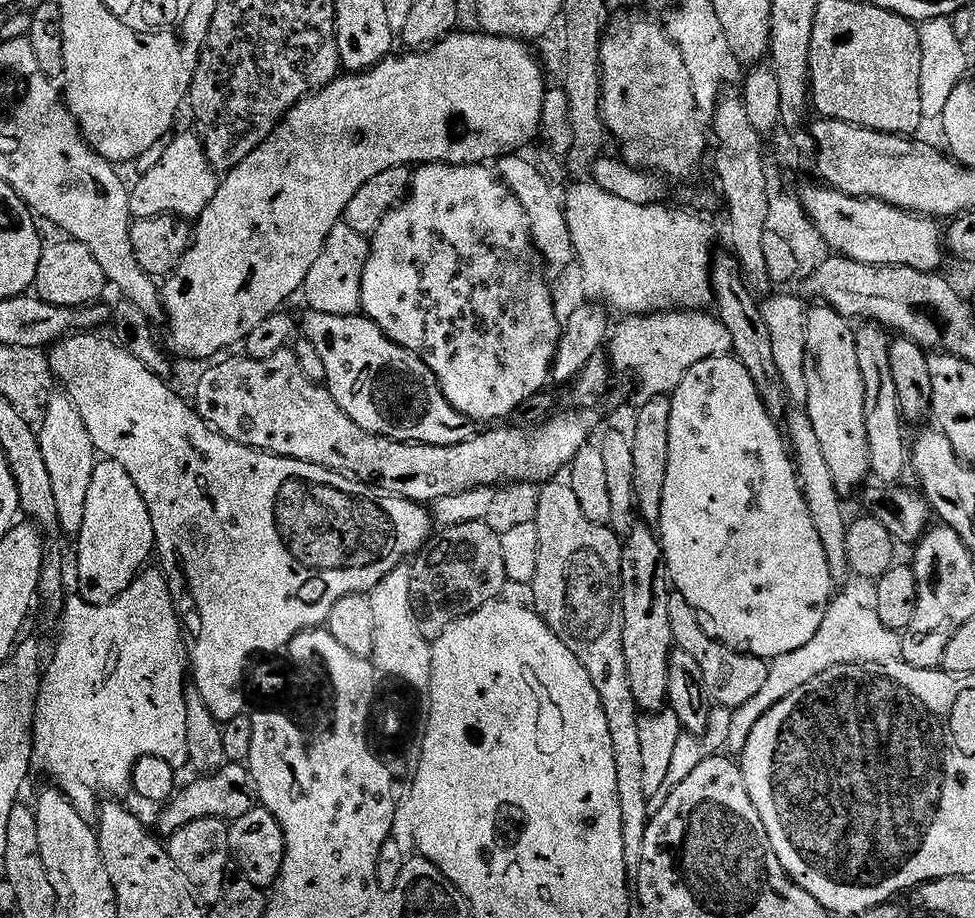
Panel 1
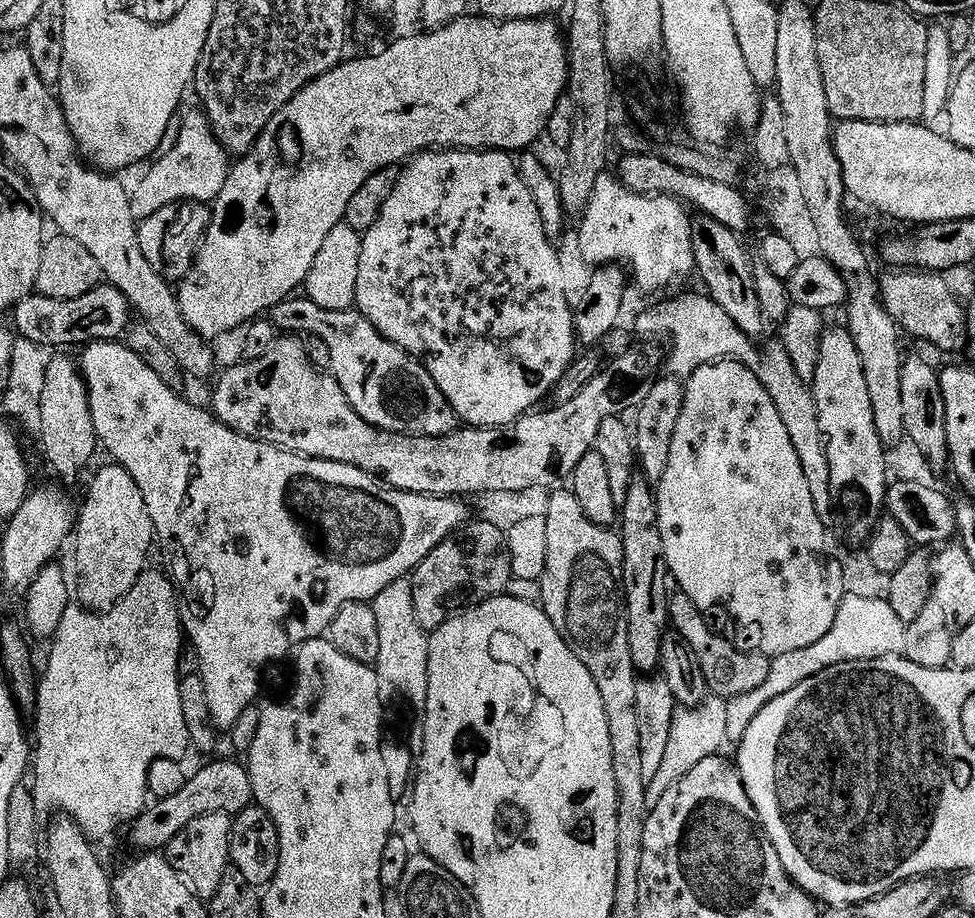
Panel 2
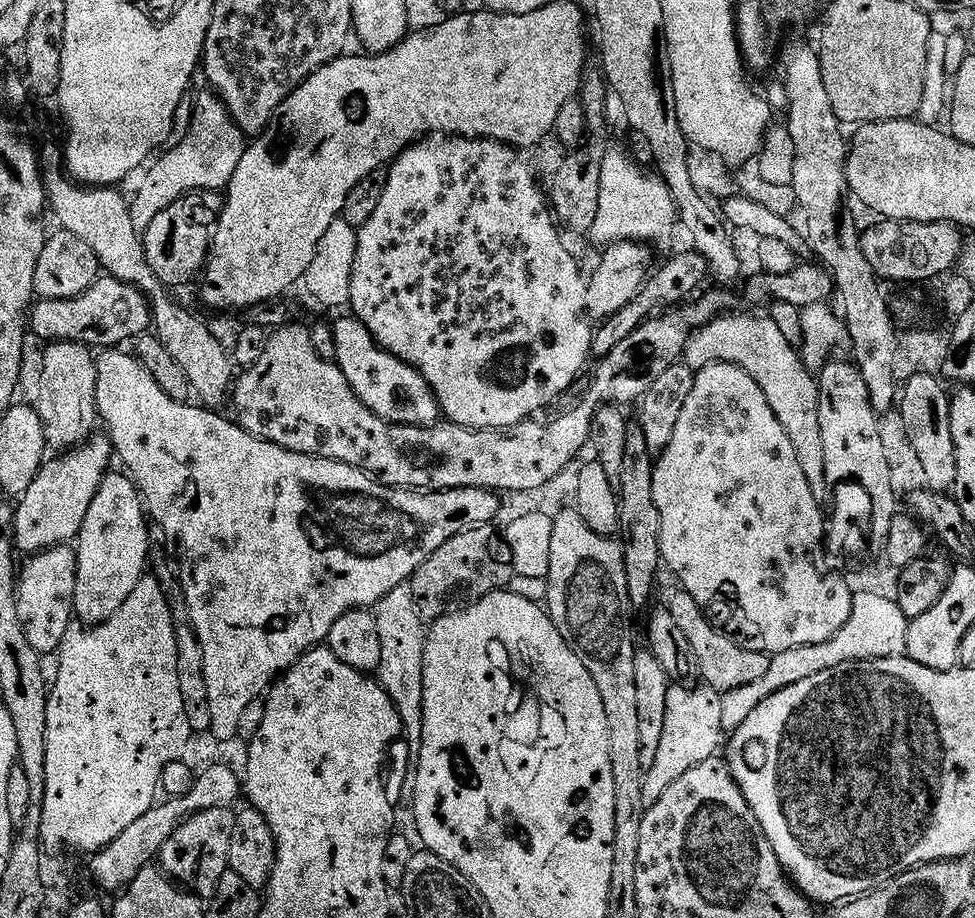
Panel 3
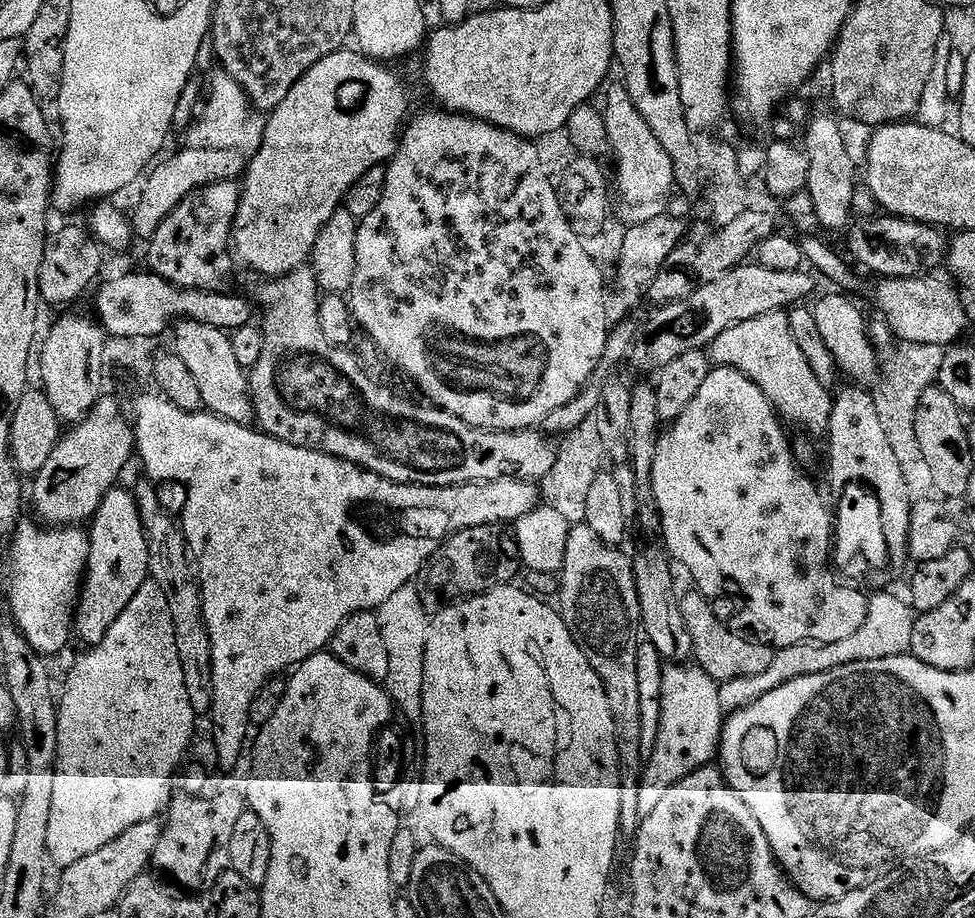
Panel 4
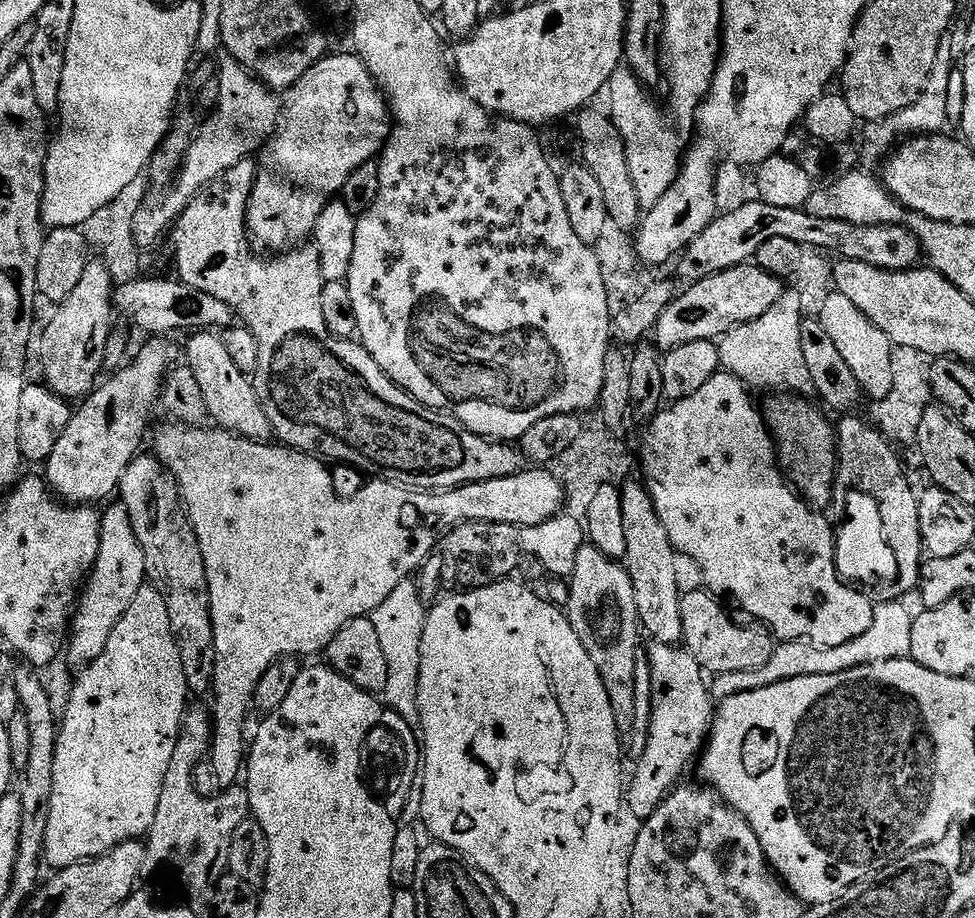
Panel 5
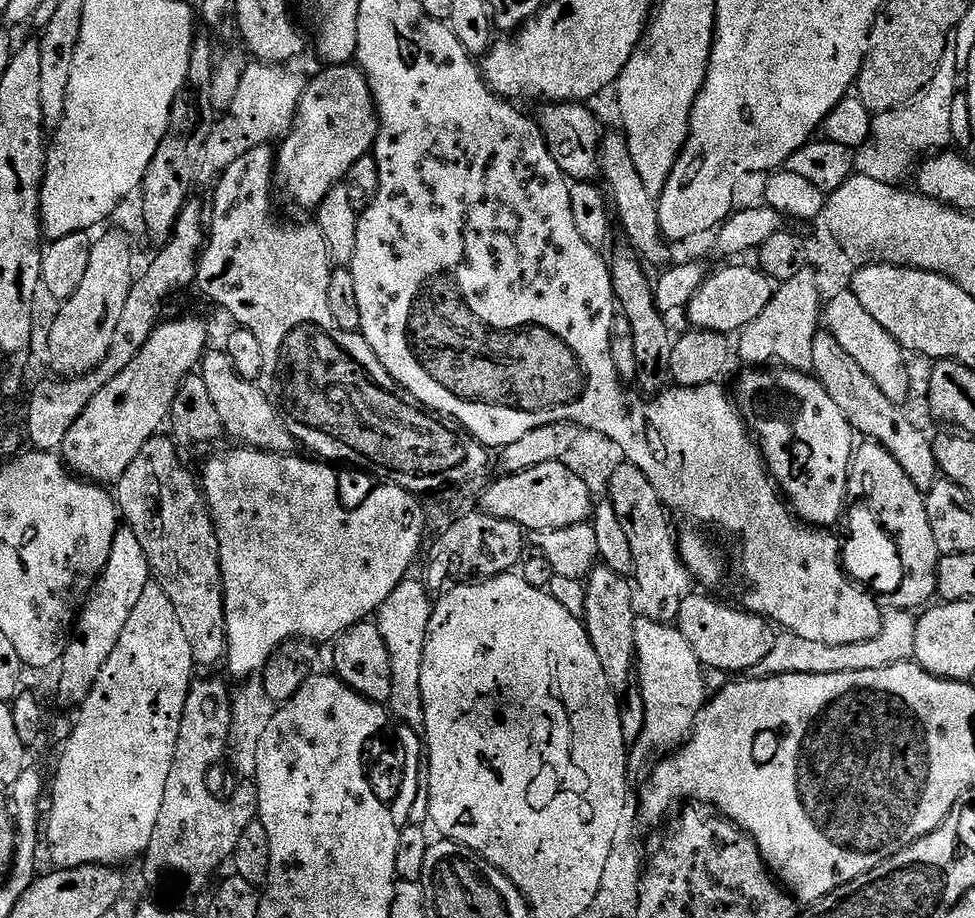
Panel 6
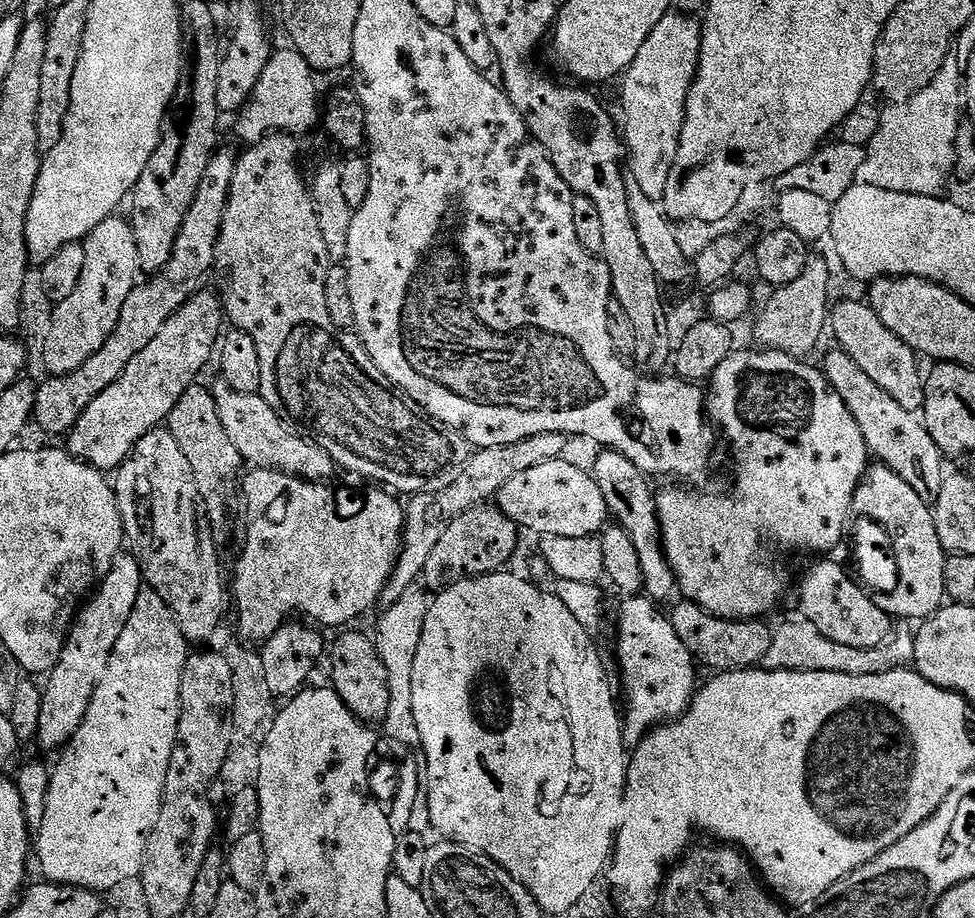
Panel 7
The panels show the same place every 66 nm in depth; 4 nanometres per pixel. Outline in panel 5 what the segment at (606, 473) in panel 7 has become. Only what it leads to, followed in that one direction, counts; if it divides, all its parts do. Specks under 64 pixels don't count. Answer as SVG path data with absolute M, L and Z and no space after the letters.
M639 479L632 480L620 488L622 504L622 526L626 529L626 554L622 561L634 582L634 606L638 606L638 618L641 629L648 632L657 644L679 645L683 641L682 606L680 598L680 572L676 569L678 553L658 518L651 494Z

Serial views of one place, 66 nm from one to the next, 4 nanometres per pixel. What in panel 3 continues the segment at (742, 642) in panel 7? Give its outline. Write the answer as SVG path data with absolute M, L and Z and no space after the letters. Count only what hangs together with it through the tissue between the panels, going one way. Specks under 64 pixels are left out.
M676 590L672 601L667 601L666 607L670 610L670 614L674 614L678 626L686 634L690 647L694 650L694 658L698 658L700 680L707 687L721 694L738 690L738 686L750 686L750 682L758 682L758 678L764 677L766 670L770 670L772 656L767 651L755 652L752 648L743 648L738 641L731 640L724 632L719 632L704 617L705 609L697 600L690 598L688 592Z

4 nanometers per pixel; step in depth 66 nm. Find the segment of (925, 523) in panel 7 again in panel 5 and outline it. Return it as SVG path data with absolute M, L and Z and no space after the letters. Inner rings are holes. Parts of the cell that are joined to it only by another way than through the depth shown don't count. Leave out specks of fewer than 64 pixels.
M848 414L838 424L838 471L836 474L837 485L856 481L861 483L861 489L867 488L879 497L883 505L879 516L887 529L888 539L896 551L896 568L892 568L892 584L872 584L867 591L877 601L900 600L908 591L915 589L920 583L920 569L925 559L924 539L920 533L920 519L918 510L920 501L917 493L912 493L908 480L904 477L904 468L896 457L896 452L891 448L889 437L879 427L867 424L860 416ZM889 444L889 445L888 445ZM921 559L921 560L920 560ZM877 596L877 597L876 597Z

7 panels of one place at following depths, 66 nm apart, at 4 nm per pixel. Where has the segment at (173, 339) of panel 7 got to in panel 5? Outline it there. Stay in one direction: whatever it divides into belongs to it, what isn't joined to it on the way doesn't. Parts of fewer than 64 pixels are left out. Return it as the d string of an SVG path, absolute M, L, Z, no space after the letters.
M167 339L149 340L152 341L136 357L131 357L132 364L130 360L119 370L113 371L108 381L105 379L91 396L84 397L79 407L73 411L66 430L62 430L62 438L58 438L57 444L54 445L54 454L50 454L46 462L46 483L61 501L72 506L96 506L99 505L99 500L107 501L115 497L130 462L141 455L143 448L140 447L144 444L144 435L148 432L152 411L161 403L165 377L174 364L171 354L168 353L168 344L164 341Z

